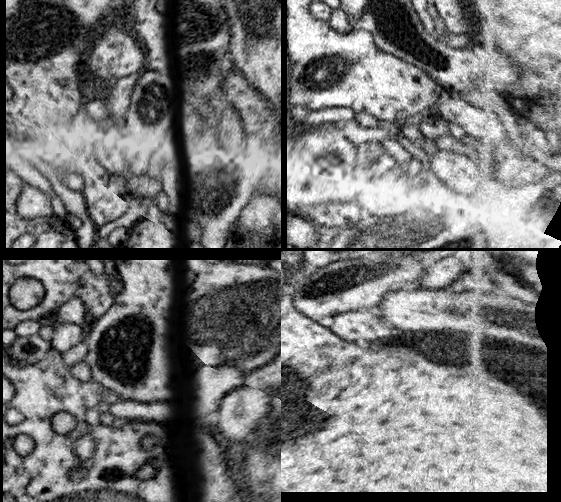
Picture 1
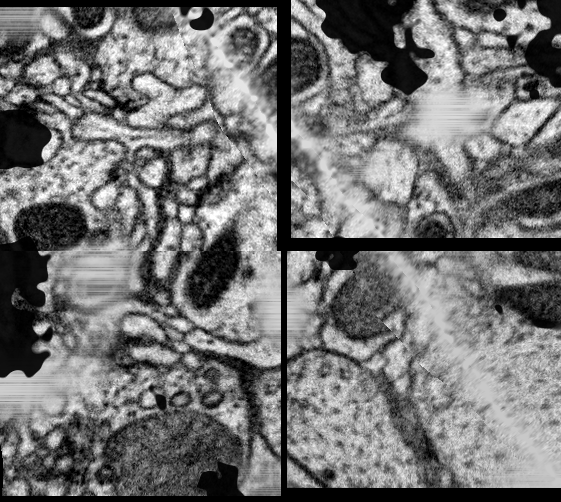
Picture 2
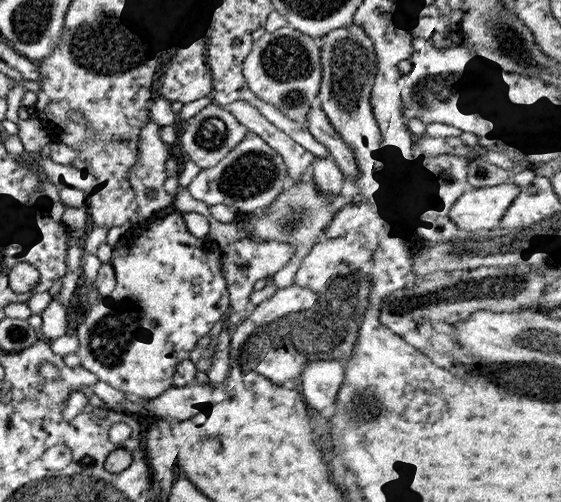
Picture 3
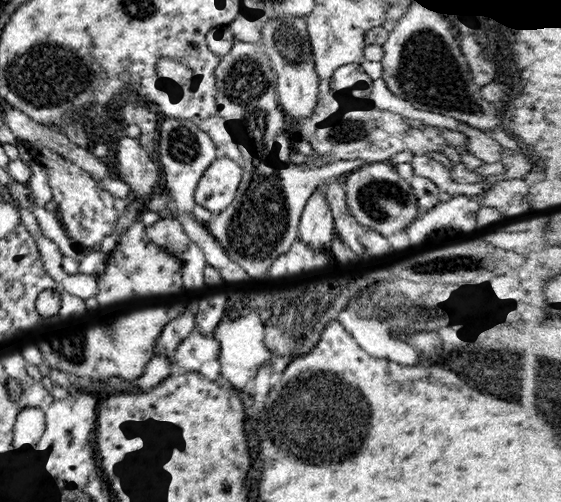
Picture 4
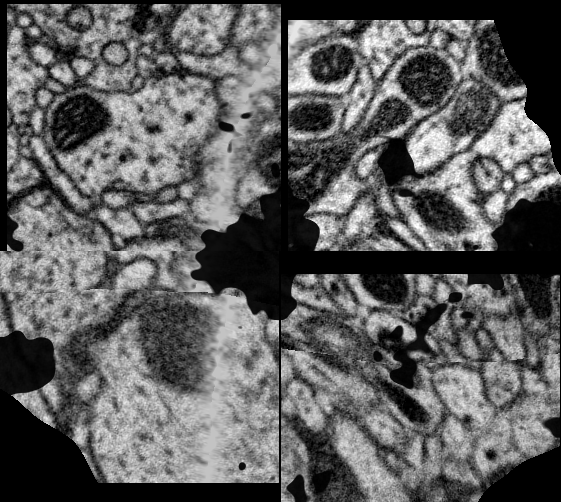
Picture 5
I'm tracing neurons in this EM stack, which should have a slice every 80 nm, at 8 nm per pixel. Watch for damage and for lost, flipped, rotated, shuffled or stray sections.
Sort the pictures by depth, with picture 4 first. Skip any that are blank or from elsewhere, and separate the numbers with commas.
4, 5, 1, 3, 2

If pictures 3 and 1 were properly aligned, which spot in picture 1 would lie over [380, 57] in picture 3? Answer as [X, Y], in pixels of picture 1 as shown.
[297, 2]

